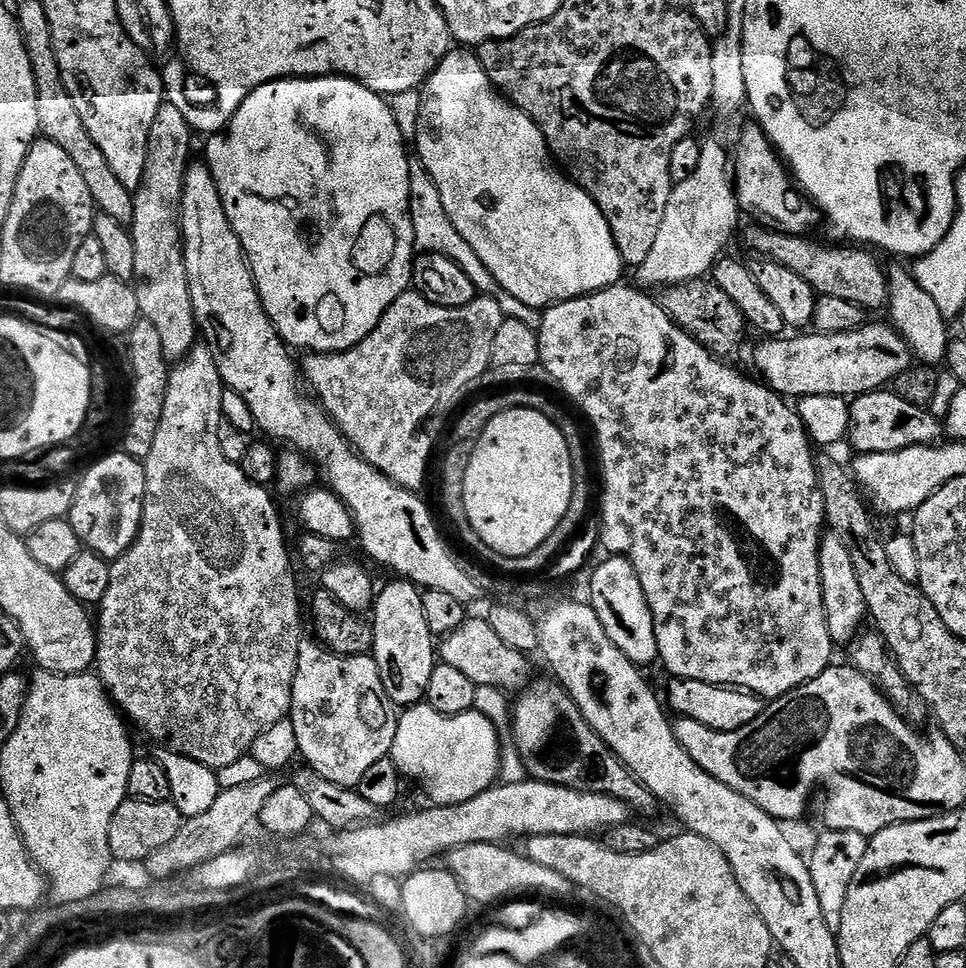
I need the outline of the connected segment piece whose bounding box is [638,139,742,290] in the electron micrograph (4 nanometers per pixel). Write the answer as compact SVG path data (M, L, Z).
M707 140L702 143L702 158L698 167L686 182L675 185L670 194L670 202L666 202L666 215L662 217L662 226L658 230L654 246L646 262L642 262L638 269L639 283L645 289L663 290L673 284L685 284L691 280L707 277L715 268L717 260L725 255L728 243L736 232L736 223L742 219L740 204L736 201L734 176L730 171L730 148L720 140Z

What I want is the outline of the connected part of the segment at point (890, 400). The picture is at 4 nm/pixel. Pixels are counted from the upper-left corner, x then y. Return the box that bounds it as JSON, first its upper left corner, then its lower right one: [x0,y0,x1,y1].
[846,390,942,454]

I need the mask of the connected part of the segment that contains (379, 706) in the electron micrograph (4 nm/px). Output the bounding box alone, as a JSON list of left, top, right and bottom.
[290,638,398,788]

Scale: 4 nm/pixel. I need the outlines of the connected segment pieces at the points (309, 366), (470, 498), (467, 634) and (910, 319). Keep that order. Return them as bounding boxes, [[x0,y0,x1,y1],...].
[[302,290,505,493],[464,408,576,558],[438,618,533,694],[886,262,950,366]]

